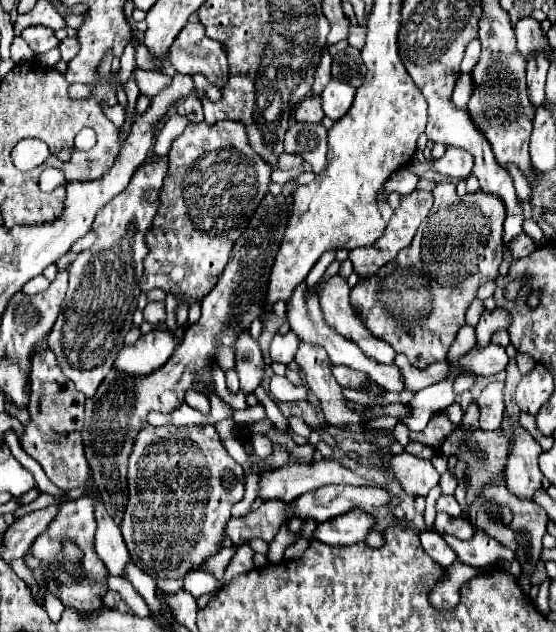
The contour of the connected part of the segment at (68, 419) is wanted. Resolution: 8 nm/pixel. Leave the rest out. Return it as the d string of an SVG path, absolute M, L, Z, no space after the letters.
M42 348L32 356L30 368L30 400L28 400L28 422L18 438L22 450L40 462L42 470L60 490L72 490L88 484L88 462L82 446L82 424L84 424L84 394L72 386L72 382L62 374L56 356Z

